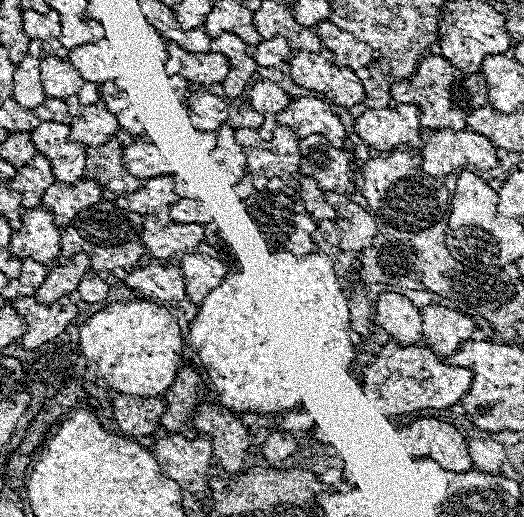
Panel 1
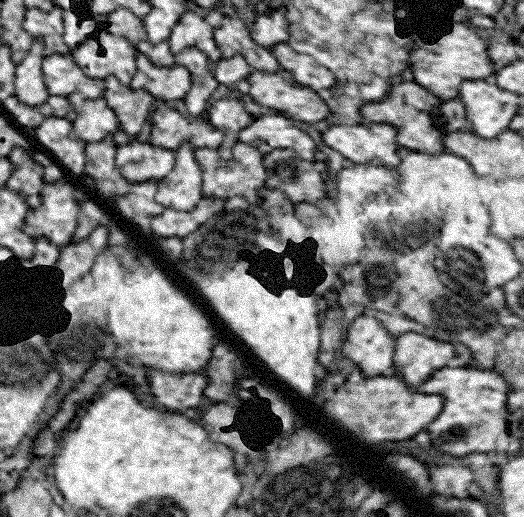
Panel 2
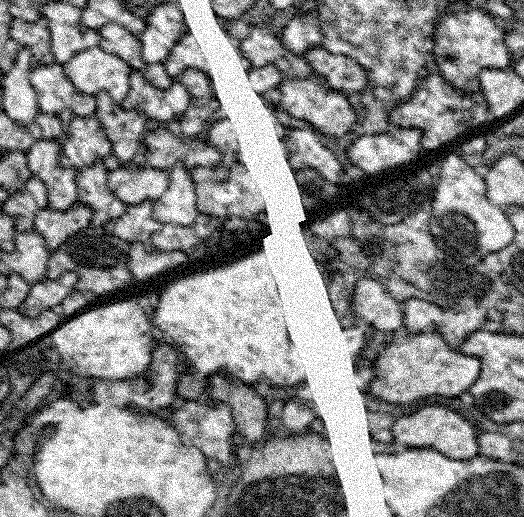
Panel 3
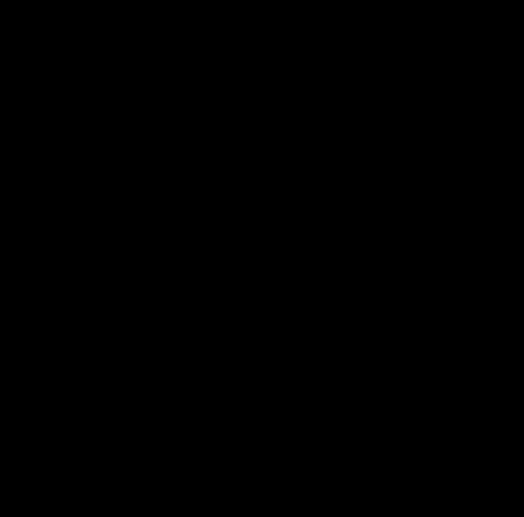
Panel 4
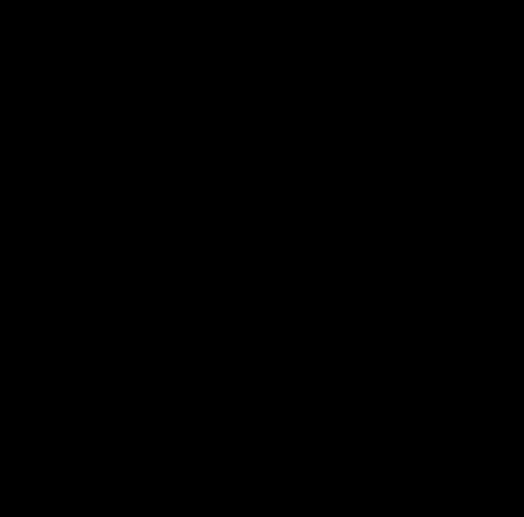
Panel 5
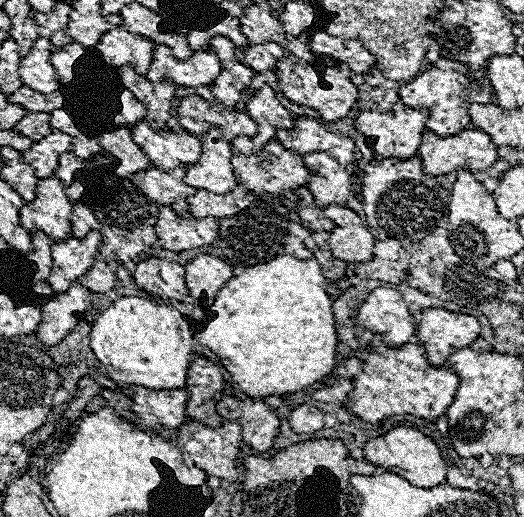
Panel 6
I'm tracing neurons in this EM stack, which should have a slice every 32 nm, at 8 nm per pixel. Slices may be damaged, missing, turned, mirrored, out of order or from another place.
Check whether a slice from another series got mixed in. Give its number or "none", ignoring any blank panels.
none

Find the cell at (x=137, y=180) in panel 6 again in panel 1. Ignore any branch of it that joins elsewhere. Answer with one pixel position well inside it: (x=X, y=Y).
(x=154, y=201)

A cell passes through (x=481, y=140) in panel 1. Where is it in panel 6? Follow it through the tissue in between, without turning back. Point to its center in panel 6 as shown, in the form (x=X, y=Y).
(x=469, y=149)

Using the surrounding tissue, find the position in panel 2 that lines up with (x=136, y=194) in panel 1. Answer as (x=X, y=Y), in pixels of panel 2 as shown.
(x=123, y=200)

